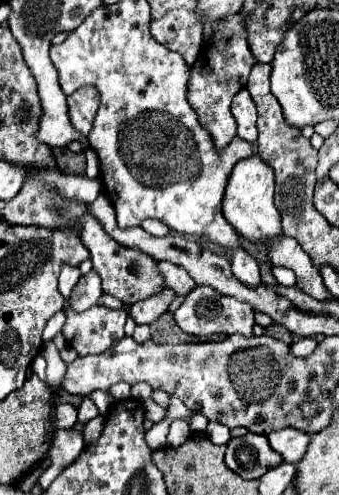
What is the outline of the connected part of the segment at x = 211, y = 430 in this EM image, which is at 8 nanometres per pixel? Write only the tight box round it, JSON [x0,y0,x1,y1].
[205,421,231,445]

